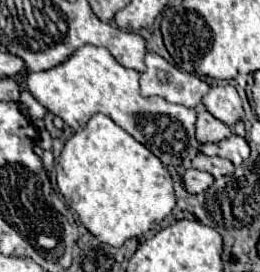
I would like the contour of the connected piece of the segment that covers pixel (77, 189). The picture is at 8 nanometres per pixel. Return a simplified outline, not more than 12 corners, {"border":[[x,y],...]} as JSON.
{"border":[[104,114],[64,144],[58,188],[114,248],[176,206],[164,164]]}

